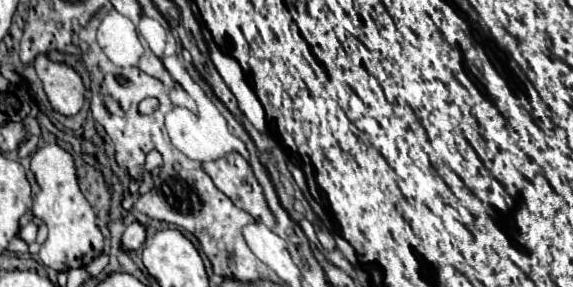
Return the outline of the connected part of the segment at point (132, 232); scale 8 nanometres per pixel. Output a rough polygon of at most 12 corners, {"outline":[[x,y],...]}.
{"outline":[[142,222],[126,226],[124,250],[138,250],[146,240]]}

